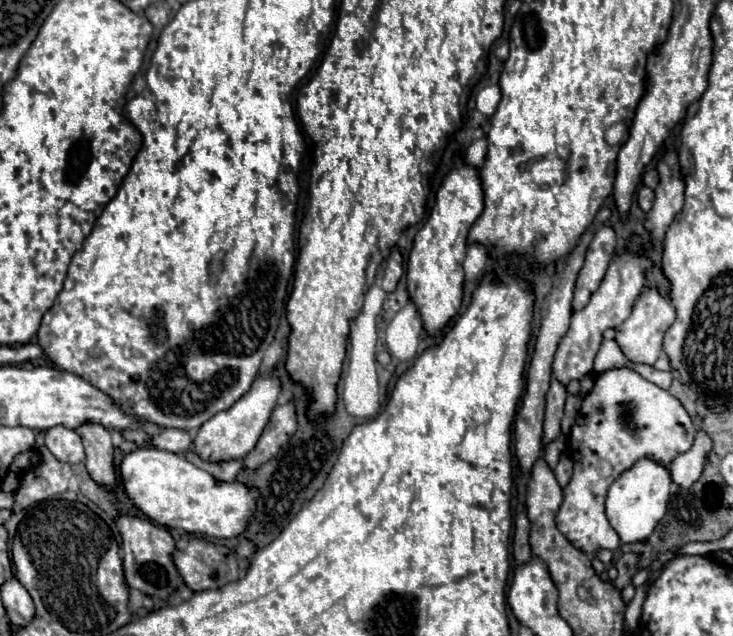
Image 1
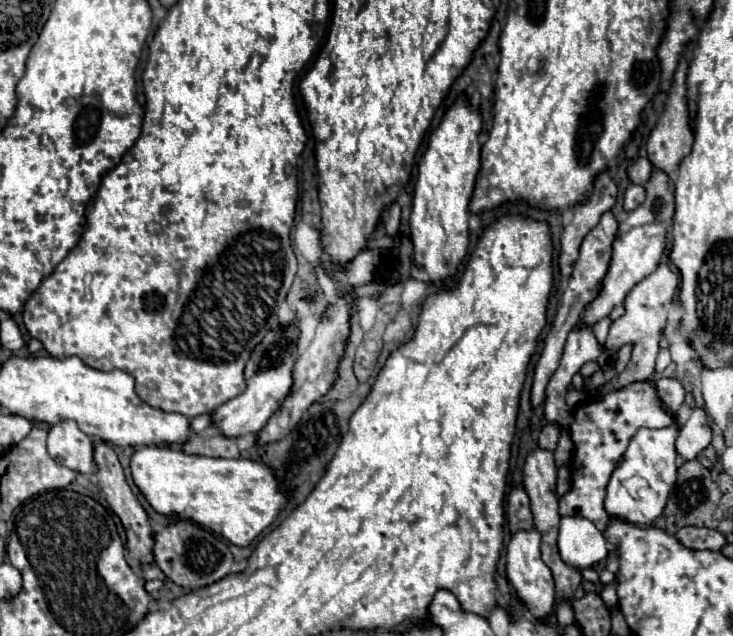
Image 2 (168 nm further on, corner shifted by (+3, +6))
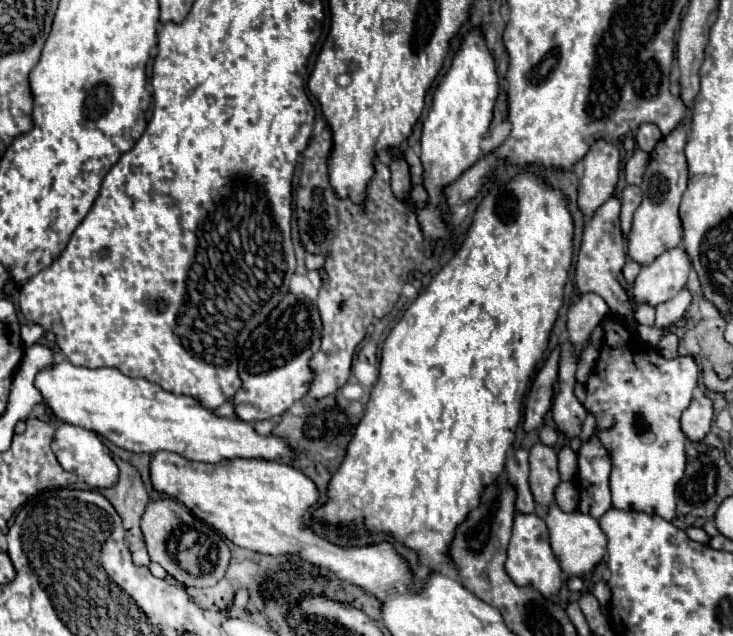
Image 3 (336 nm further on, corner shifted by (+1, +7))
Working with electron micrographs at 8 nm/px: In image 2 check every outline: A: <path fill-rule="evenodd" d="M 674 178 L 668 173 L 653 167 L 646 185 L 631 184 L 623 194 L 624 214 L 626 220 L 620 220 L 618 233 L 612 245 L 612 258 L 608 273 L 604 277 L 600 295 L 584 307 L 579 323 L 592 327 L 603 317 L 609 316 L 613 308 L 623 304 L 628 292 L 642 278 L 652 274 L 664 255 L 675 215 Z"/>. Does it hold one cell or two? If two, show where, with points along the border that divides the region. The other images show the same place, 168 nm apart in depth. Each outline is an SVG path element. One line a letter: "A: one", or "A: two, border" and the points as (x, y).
A: two, border (644, 185), (644, 199), (634, 209), (625, 214)

